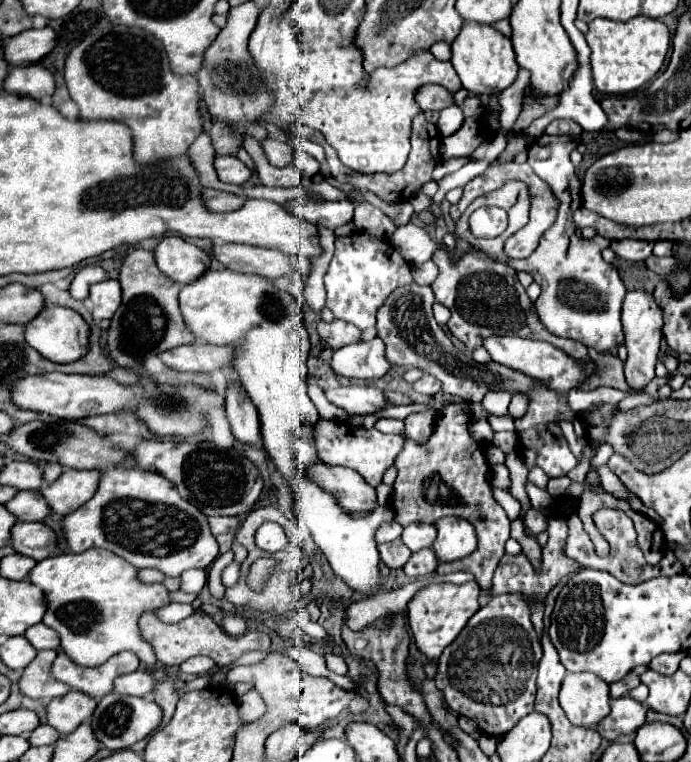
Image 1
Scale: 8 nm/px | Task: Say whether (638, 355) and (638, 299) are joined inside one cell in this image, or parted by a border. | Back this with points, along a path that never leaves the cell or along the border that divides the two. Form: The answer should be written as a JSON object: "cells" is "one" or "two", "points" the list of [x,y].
{"cells":"one","points":[[631,345]]}

